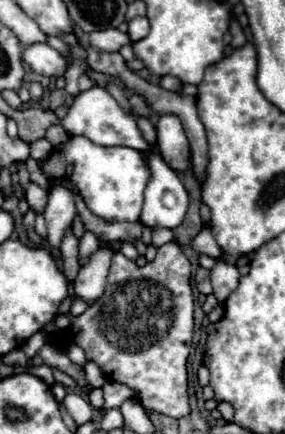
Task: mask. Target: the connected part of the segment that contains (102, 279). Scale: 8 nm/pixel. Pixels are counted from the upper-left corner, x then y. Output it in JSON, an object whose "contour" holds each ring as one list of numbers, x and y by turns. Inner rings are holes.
{"contour":[[102,244,90,258,84,262,78,270,78,276,74,280,74,292,80,296,84,302,92,304,104,294,106,286,106,276,108,268,112,262,112,248,108,244]]}

